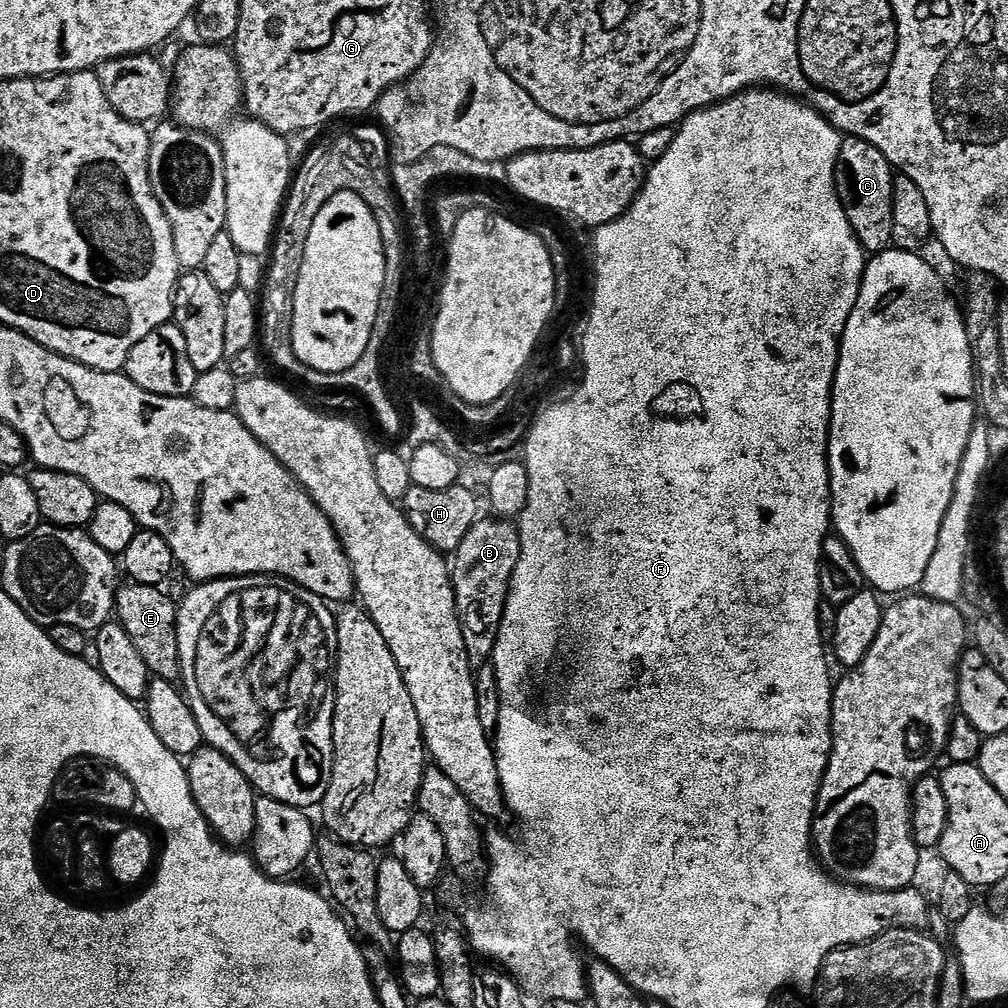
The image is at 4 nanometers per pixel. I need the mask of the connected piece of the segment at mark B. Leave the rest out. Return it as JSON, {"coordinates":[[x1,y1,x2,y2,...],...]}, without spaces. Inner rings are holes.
{"coordinates":[[481,518,474,526,470,526,470,534,462,538,462,546,458,546,450,560,462,642,466,642,466,658,474,670,489,667,498,634,502,630,508,592,512,588,514,570,520,557,519,527,508,518,491,519]]}

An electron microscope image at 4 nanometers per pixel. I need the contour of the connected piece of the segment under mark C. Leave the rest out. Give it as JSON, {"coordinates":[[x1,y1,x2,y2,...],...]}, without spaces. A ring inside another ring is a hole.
{"coordinates":[[844,136,836,163,836,189,842,210,846,210,846,218,850,218,850,226,865,253,886,252,893,247,894,169,886,154,862,138]]}

